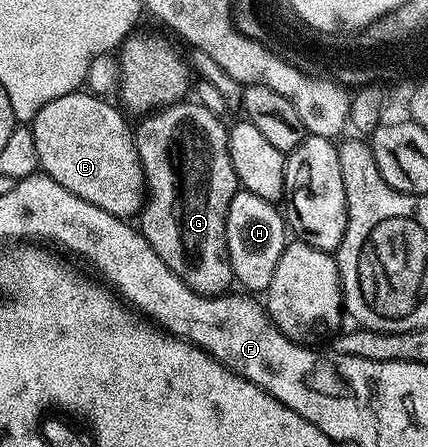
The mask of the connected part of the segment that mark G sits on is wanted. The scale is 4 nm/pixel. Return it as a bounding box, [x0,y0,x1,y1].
[134,100,238,294]

